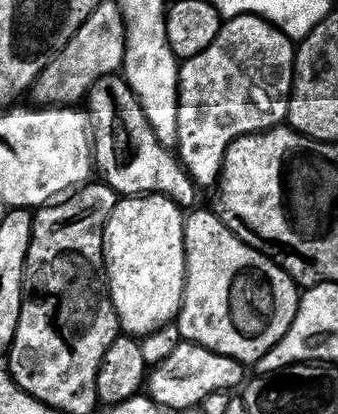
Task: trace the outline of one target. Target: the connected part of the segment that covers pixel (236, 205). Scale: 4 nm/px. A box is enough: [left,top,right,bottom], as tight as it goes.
[222,127,304,255]

